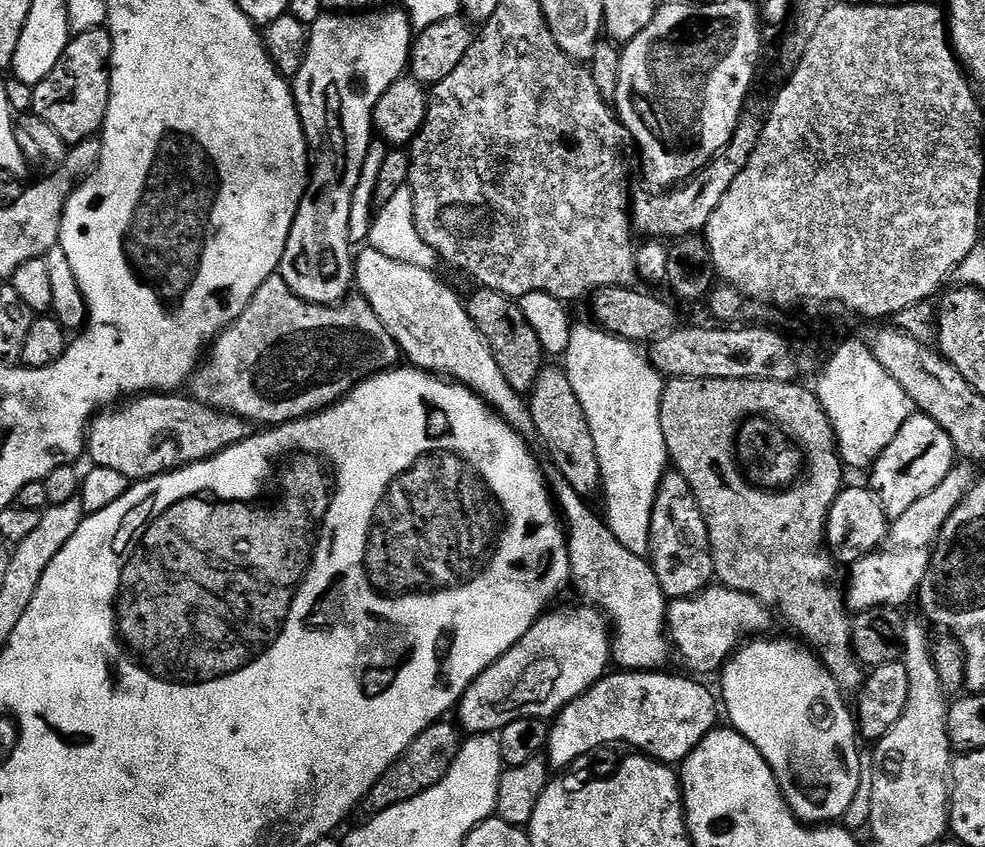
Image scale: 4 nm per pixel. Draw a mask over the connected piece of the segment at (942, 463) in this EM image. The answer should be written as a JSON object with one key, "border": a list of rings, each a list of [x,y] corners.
{"border":[[[914,414],[898,430],[894,442],[886,446],[878,459],[871,465],[872,481],[870,487],[876,497],[882,502],[884,513],[889,518],[906,514],[918,498],[930,494],[946,474],[957,463],[958,453],[951,442],[950,434],[934,420],[925,414]]]}

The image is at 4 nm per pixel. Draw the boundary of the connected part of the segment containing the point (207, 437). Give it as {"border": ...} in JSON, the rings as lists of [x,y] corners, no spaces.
{"border":[[[140,394],[93,416],[86,433],[86,456],[97,468],[118,470],[118,474],[126,474],[128,481],[139,482],[208,460],[230,446],[242,443],[253,432],[253,425],[241,416],[235,416],[233,412],[220,412],[209,404],[192,399],[191,395]]]}

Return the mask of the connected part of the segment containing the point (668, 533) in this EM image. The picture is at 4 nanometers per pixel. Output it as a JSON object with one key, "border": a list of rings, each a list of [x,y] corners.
{"border":[[[675,470],[665,471],[654,498],[647,559],[669,601],[692,599],[713,583],[716,574],[706,518],[702,518],[702,510],[698,510],[690,482]]]}

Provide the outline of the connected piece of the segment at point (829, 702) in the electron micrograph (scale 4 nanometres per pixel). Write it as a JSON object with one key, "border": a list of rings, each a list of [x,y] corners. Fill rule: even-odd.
{"border":[[[752,638],[743,646],[736,649],[728,657],[722,671],[719,673],[720,692],[722,697],[722,708],[728,711],[727,723],[737,732],[741,732],[746,739],[760,751],[762,758],[770,766],[774,778],[780,787],[780,793],[784,795],[784,801],[787,802],[792,813],[796,815],[797,820],[809,826],[828,826],[833,822],[840,822],[844,815],[852,808],[852,803],[856,800],[856,795],[860,792],[860,748],[856,745],[858,741],[858,725],[854,719],[853,713],[844,705],[846,700],[845,693],[841,692],[840,687],[834,682],[834,678],[829,674],[821,664],[819,656],[815,651],[809,650],[803,643],[792,640],[768,640],[772,638]]]}

